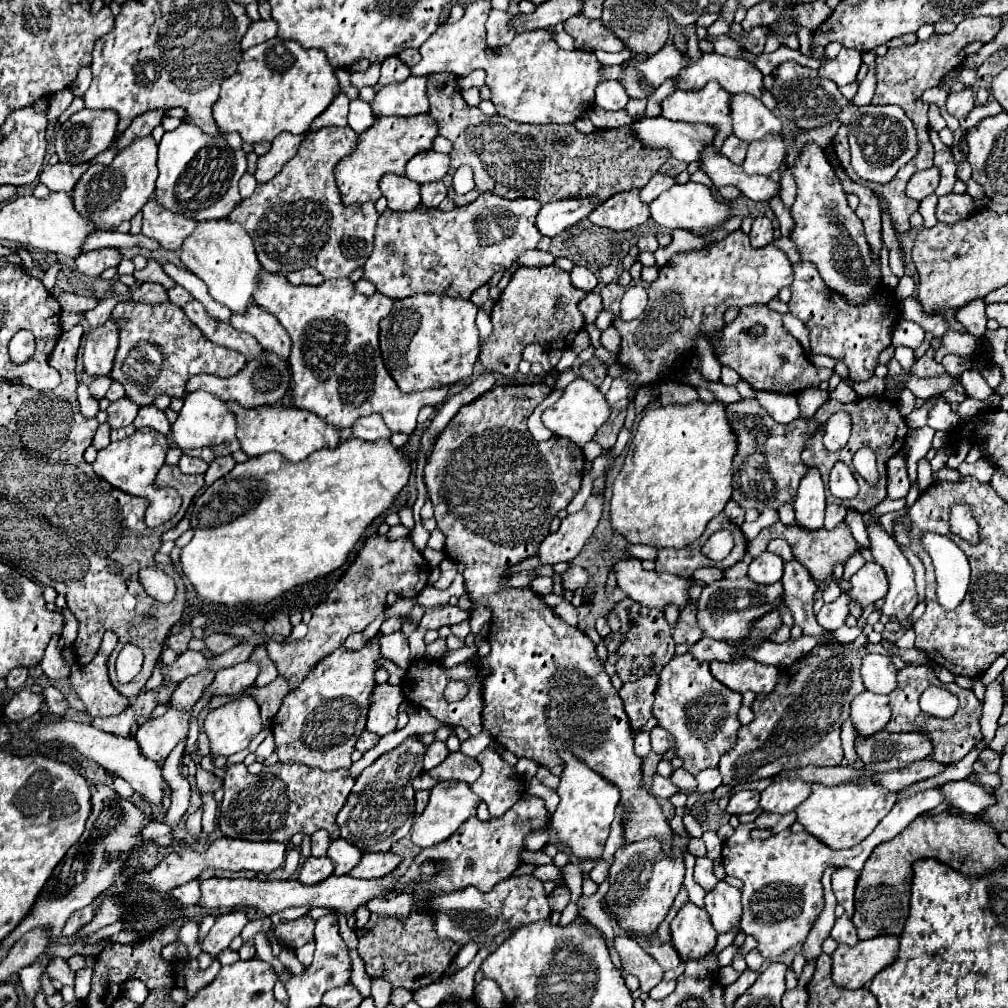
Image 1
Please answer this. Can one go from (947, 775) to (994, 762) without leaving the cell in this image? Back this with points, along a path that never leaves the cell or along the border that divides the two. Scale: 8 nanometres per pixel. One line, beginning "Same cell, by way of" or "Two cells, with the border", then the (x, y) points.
Two cells, with the border (973, 773), (972, 766), (974, 765), (974, 762), (976, 762), (977, 760), (977, 755), (980, 754), (980, 752), (984, 750), (985, 747), (988, 746)

